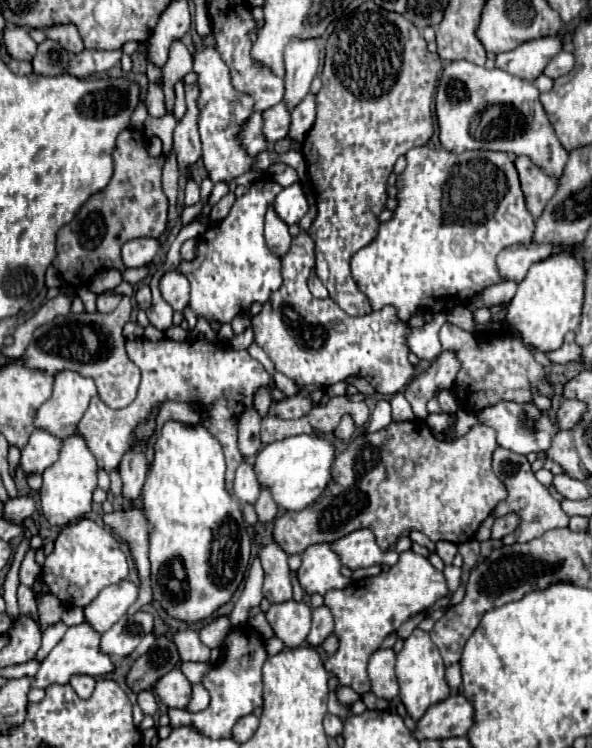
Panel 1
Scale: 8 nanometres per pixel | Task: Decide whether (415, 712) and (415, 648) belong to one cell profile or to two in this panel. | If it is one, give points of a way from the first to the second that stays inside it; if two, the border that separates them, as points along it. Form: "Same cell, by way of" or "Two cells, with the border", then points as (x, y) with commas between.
Same cell, by way of (414, 711), (414, 692)

